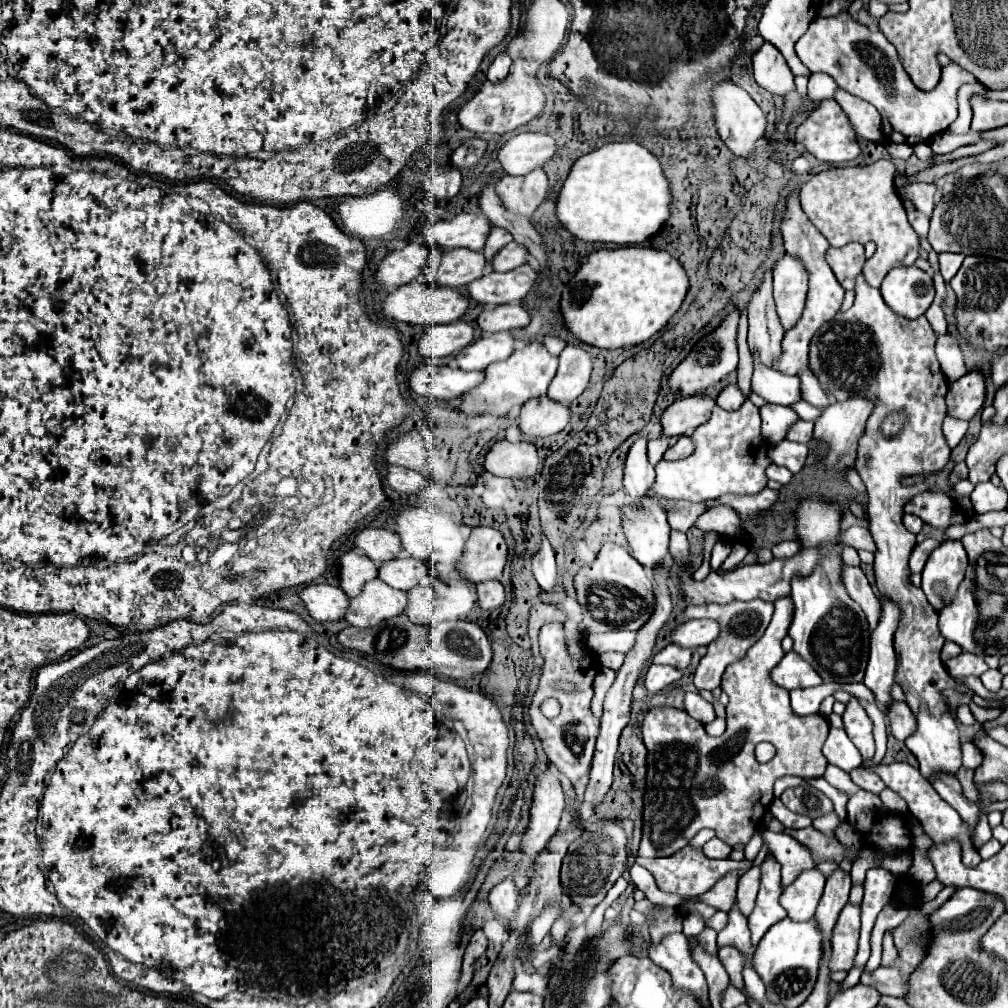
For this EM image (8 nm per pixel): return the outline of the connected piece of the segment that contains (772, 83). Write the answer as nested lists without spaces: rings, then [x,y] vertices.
[[[764,42],[752,54],[752,64],[754,64],[754,78],[764,90],[770,90],[772,94],[778,96],[784,96],[794,90],[794,76],[788,64],[780,54],[780,50],[770,42]]]

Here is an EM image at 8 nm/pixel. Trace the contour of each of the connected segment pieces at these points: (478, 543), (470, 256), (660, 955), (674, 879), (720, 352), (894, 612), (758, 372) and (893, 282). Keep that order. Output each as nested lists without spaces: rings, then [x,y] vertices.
[[[472,528],[466,540],[464,552],[456,564],[460,576],[472,584],[498,580],[506,564],[506,544],[498,530],[494,528]]]
[[[456,248],[440,252],[440,264],[436,272],[430,268],[430,264],[426,264],[422,276],[424,282],[432,286],[460,288],[480,278],[484,270],[486,270],[486,258],[482,252],[468,252],[466,248]]]
[[[682,932],[664,936],[660,944],[650,942],[648,958],[672,974],[676,988],[692,990],[702,1006],[708,1002],[708,986],[706,986],[704,972],[692,960],[688,940]]]
[[[682,848],[680,852],[676,852],[674,856],[668,856],[668,858],[636,858],[636,862],[640,866],[644,866],[656,880],[658,888],[660,890],[668,890],[668,892],[676,892],[684,898],[692,898],[692,896],[698,896],[706,890],[710,890],[716,880],[720,880],[728,870],[736,870],[736,868],[750,868],[750,862],[748,860],[742,860],[742,862],[734,862],[730,858],[722,858],[722,860],[710,860],[704,856],[704,852],[698,848]]]
[[[738,310],[730,312],[722,324],[712,330],[710,334],[702,336],[690,350],[690,354],[672,370],[672,374],[668,376],[668,386],[670,392],[674,394],[674,398],[684,398],[684,396],[694,396],[700,390],[714,386],[716,382],[724,380],[730,372],[736,370],[738,366],[738,348],[736,348],[736,326],[738,326]]]
[[[882,602],[882,618],[878,628],[872,632],[870,642],[870,660],[864,676],[864,684],[876,694],[876,702],[880,704],[882,712],[888,710],[888,704],[892,702],[890,686],[894,684],[894,672],[896,672],[896,652],[892,648],[892,636],[898,624],[898,608],[896,604]]]
[[[758,358],[754,360],[752,390],[770,404],[790,406],[800,400],[800,380],[798,376],[786,376],[772,368],[766,368]]]
[[[916,266],[892,268],[880,290],[884,302],[904,318],[922,316],[934,300],[932,276]]]

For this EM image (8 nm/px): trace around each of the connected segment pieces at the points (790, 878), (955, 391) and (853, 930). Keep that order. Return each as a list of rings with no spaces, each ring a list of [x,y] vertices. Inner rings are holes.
[[[766,830],[762,836],[764,836],[764,842],[768,842],[770,852],[776,854],[778,862],[782,864],[782,888],[792,884],[800,872],[814,868],[808,848],[798,844],[788,834],[776,834]]]
[[[980,370],[964,374],[960,380],[950,384],[946,404],[948,414],[960,420],[970,420],[984,404],[986,398],[986,378]]]
[[[846,904],[838,916],[832,934],[832,956],[830,956],[832,972],[850,970],[854,966],[858,934],[860,934],[860,906]]]

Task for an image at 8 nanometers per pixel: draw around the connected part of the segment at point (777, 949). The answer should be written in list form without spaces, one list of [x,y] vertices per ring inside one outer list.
[[[784,918],[774,924],[756,946],[756,952],[752,956],[752,968],[758,972],[762,982],[766,980],[768,996],[810,996],[818,976],[820,956],[822,936],[816,928],[816,922],[792,922]]]

